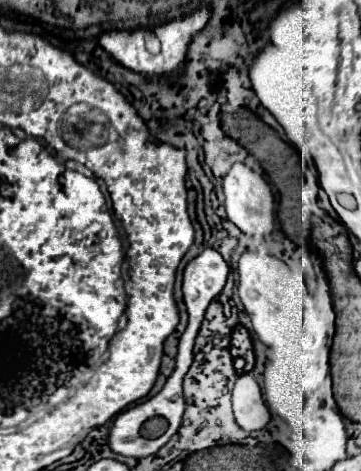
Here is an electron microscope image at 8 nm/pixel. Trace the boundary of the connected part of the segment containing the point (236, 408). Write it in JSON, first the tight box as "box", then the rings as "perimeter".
{"box":[231,372,271,432],"perimeter":[[[251,372],[237,378],[231,394],[233,394],[233,412],[237,424],[247,432],[265,428],[265,424],[271,420],[271,414],[263,400],[261,388]]]}

